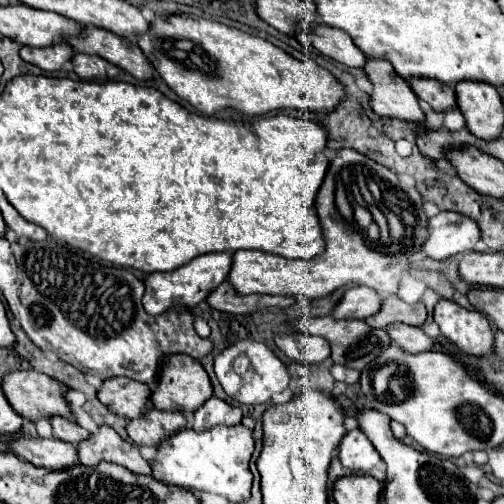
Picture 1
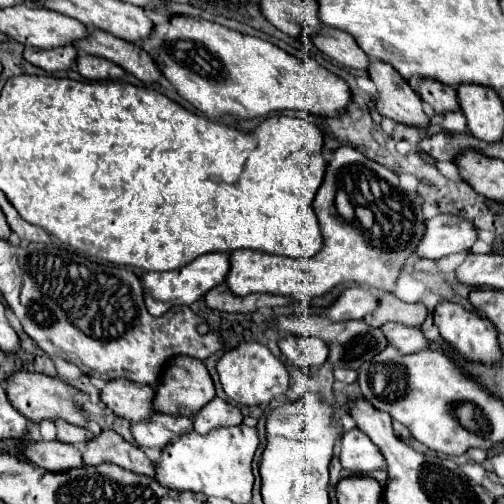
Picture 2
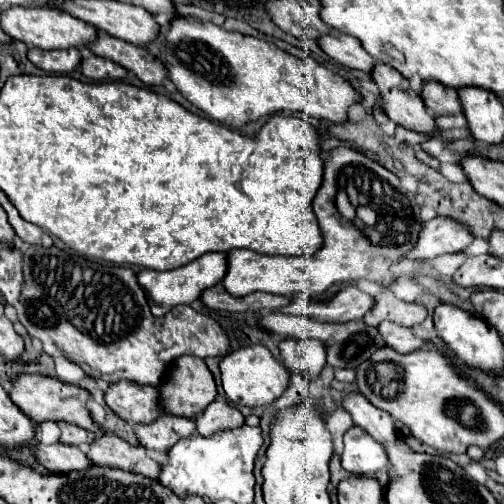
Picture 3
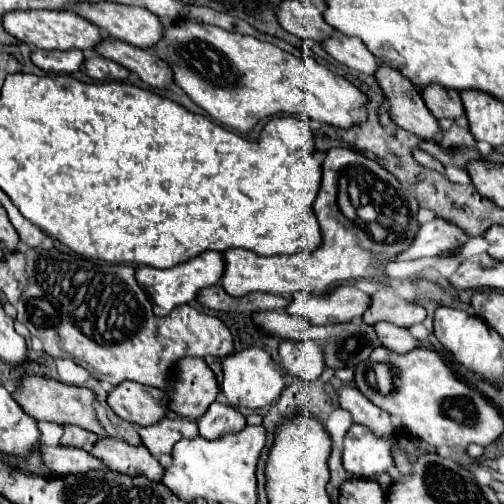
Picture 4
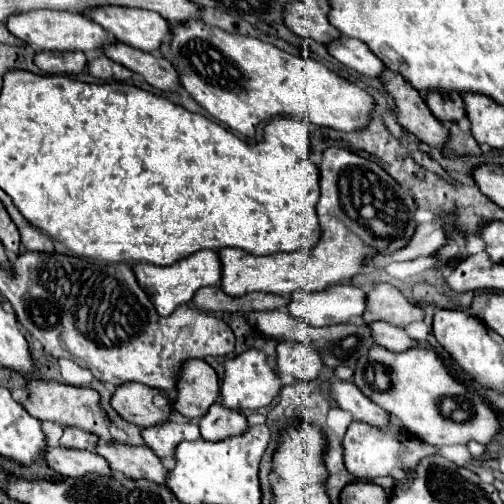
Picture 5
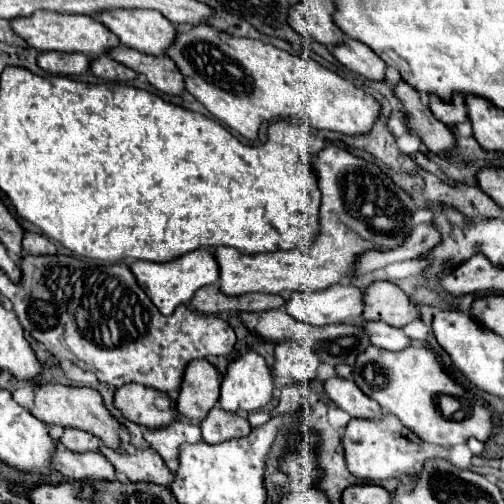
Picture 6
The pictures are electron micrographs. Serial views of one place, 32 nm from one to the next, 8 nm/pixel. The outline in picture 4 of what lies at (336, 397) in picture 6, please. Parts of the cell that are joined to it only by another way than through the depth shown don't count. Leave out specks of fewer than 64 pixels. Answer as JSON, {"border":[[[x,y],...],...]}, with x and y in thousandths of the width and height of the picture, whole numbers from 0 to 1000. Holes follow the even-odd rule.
{"border":[[[679,762],[671,774],[671,798],[683,813],[690,813],[702,829],[702,837],[730,845],[738,857],[750,865],[774,865],[782,853],[782,833],[774,829],[770,817],[738,802],[710,770],[694,762]]]}

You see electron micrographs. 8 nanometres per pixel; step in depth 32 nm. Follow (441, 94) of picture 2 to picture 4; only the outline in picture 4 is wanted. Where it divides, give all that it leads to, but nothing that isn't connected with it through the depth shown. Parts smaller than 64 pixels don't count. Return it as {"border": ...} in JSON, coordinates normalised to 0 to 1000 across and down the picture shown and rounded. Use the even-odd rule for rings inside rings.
{"border":[[[845,175],[837,194],[849,218],[869,234],[913,234],[921,230],[921,206],[909,183],[881,183],[881,175]]]}

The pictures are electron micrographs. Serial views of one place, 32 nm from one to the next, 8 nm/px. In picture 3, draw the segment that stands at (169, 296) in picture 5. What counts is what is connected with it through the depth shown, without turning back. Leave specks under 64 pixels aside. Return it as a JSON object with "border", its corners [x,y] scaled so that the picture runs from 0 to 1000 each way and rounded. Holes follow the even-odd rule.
{"border":[[[413,500],[393,508],[389,516],[357,528],[357,532],[341,532],[341,536],[325,536],[325,540],[310,540],[310,536],[278,536],[274,540],[274,560],[286,571],[302,623],[306,627],[325,627],[337,611],[353,607],[353,603],[377,603],[389,591],[397,591],[401,575],[433,563],[448,544],[448,504],[440,500]]]}

